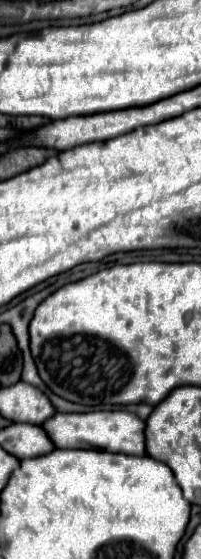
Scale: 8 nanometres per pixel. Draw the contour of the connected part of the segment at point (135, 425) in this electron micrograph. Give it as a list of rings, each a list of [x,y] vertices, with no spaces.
[[[90,411],[90,413],[56,413],[42,423],[42,429],[54,441],[56,449],[102,449],[124,455],[144,453],[144,421],[128,411]]]

